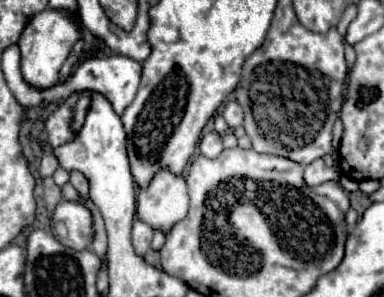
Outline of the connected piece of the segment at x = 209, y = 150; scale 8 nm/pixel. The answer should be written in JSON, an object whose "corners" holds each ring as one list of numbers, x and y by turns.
{"corners":[[209,132,201,138,199,142,199,152,207,158,217,158,223,150,223,144,221,144,221,136,217,132]]}

